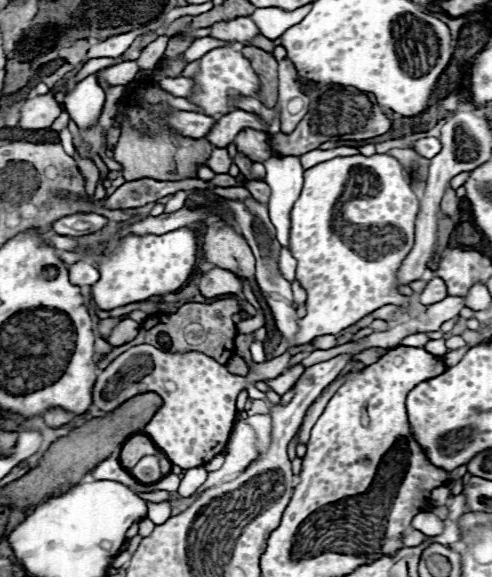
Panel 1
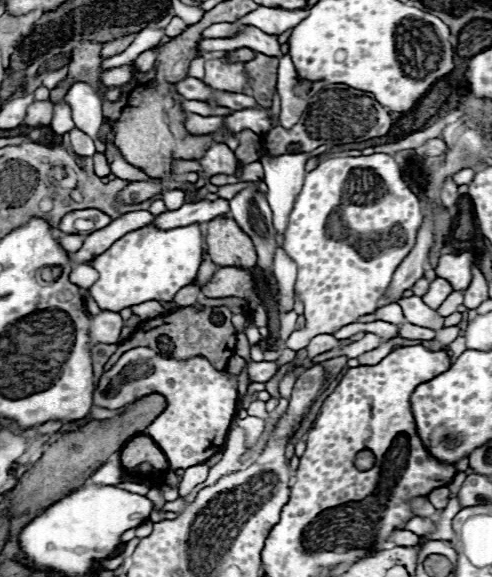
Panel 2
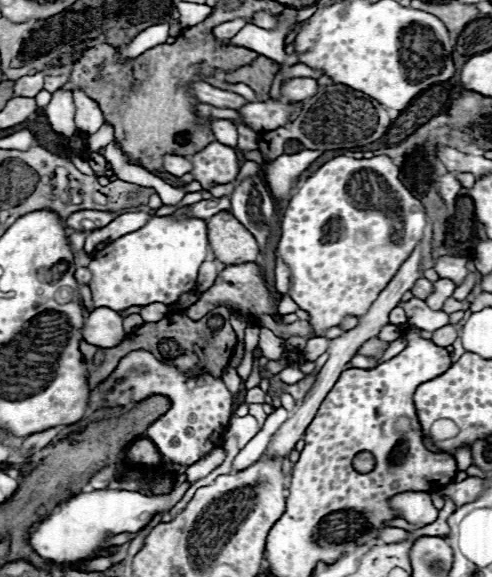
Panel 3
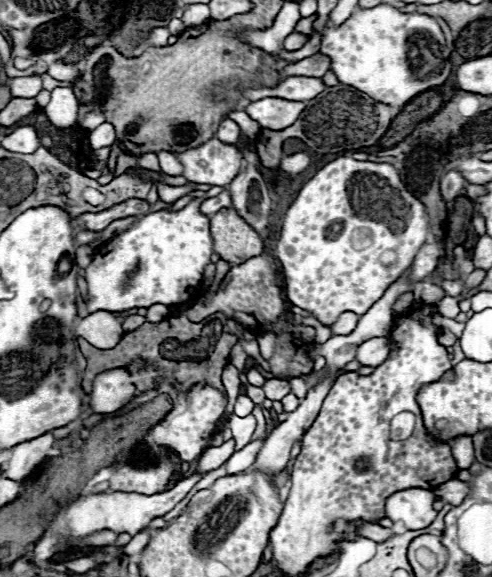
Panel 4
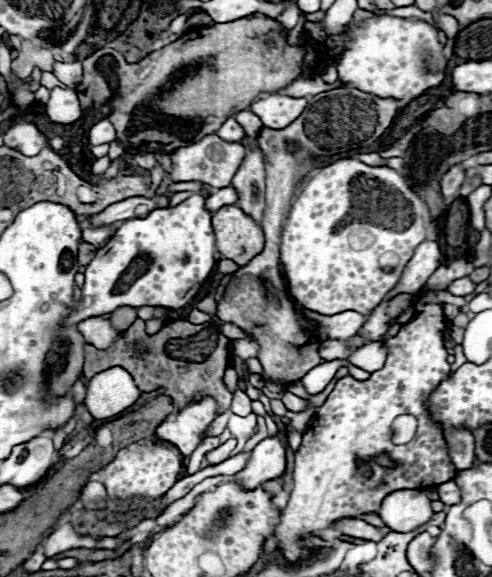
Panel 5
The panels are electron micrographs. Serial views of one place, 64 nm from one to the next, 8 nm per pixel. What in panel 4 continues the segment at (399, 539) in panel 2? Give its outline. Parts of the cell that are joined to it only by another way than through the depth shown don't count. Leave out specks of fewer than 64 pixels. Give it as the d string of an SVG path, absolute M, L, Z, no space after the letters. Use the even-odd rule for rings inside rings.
M358 522L356 526L358 526L358 532L362 536L366 536L370 540L376 540L376 542L388 540L388 536L394 536L394 532L390 528L382 528L380 524L362 524L362 522Z

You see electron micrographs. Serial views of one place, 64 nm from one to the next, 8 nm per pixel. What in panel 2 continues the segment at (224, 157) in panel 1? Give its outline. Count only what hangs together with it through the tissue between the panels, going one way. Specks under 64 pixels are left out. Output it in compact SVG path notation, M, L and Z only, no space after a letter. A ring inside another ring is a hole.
M212 144L212 148L198 160L208 176L216 174L234 174L236 158L226 144Z

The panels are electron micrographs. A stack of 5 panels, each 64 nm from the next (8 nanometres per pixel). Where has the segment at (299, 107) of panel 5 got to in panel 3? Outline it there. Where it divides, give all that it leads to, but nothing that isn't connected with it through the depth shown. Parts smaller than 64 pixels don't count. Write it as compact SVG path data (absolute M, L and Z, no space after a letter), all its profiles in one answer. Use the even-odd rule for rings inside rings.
M250 102L238 110L240 122L256 132L268 132L272 128L284 126L288 122L292 108L284 102Z

